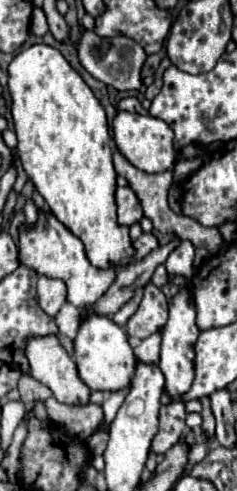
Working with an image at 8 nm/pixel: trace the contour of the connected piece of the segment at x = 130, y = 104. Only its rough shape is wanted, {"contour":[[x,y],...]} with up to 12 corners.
{"contour":[[124,98],[118,102],[120,110],[148,114],[148,110],[136,98]]}

